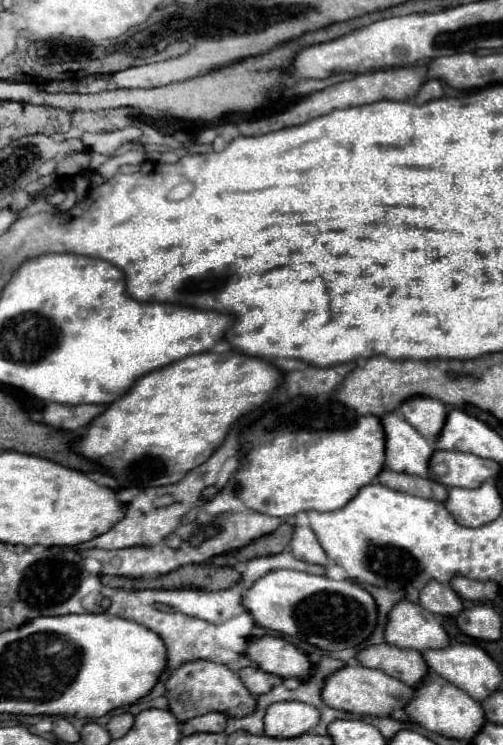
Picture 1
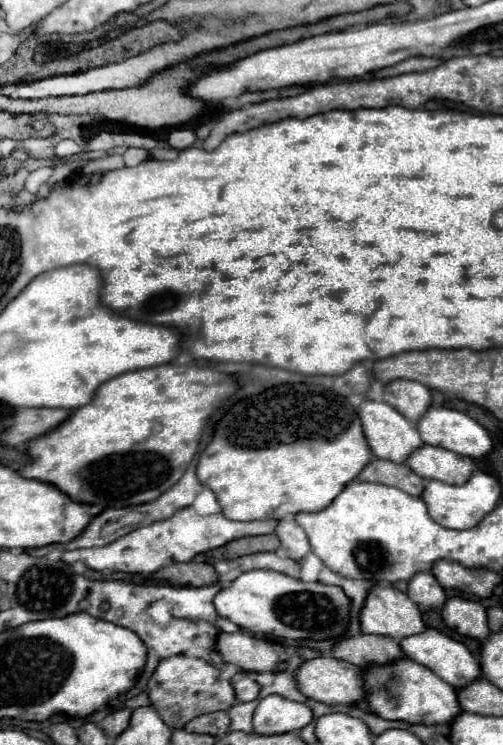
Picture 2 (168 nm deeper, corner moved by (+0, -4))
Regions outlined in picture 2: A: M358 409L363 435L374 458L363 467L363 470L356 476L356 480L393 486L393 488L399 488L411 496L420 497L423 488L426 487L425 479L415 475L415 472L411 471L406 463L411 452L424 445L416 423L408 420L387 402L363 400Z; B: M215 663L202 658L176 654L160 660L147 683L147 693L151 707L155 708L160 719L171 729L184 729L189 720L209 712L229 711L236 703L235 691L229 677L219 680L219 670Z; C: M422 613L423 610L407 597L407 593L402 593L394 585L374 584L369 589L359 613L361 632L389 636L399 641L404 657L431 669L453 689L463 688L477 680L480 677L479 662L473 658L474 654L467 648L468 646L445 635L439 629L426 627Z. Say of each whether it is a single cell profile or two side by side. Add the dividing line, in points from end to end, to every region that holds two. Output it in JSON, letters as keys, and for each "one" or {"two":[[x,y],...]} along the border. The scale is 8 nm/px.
{"A":{"two":[[374,457],[390,459],[405,463]]},"B":"one","C":{"two":[[426,628],[412,635],[407,635],[399,641]]}}

